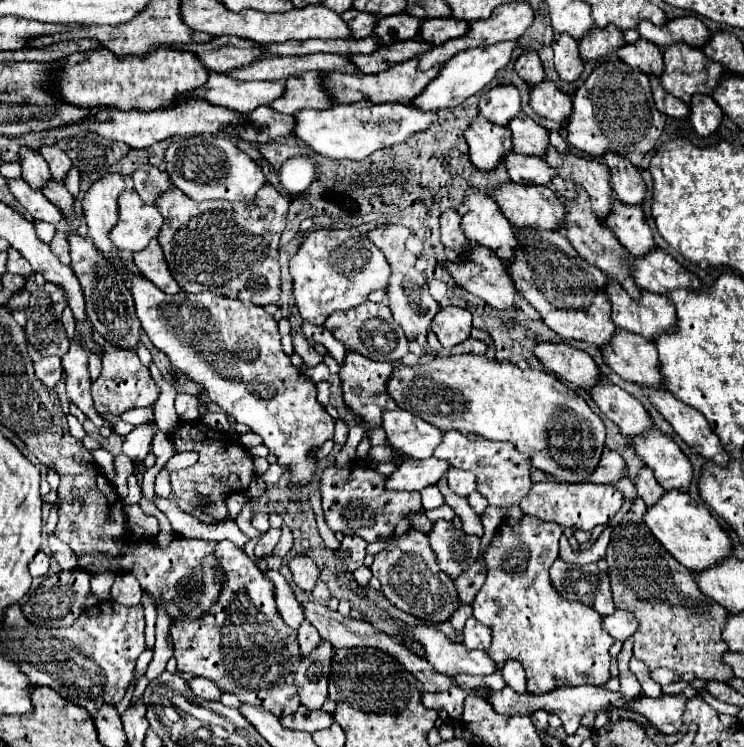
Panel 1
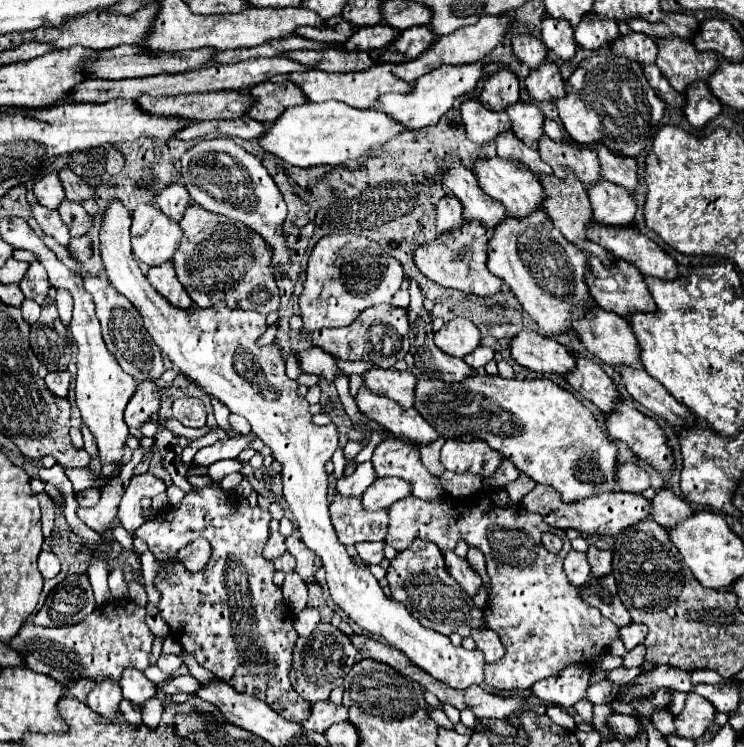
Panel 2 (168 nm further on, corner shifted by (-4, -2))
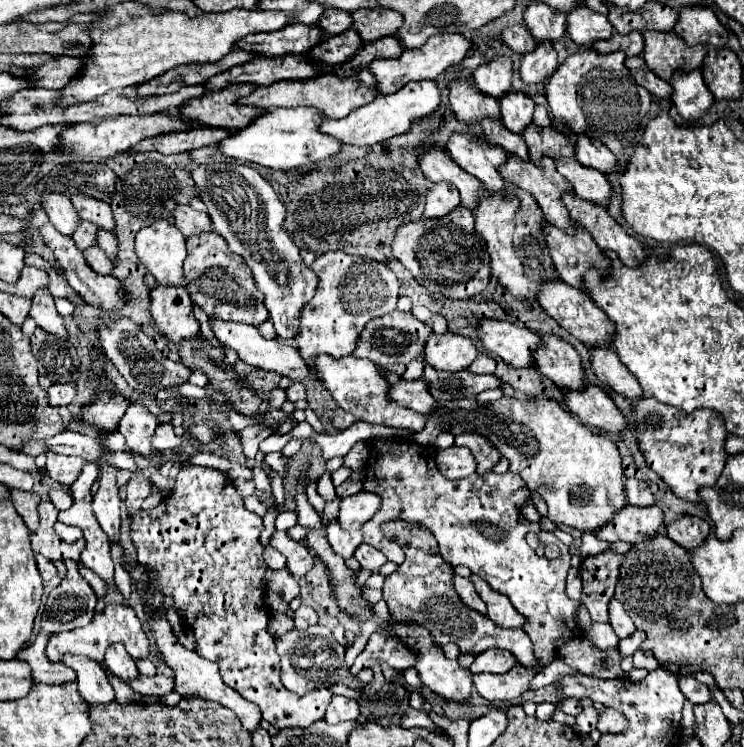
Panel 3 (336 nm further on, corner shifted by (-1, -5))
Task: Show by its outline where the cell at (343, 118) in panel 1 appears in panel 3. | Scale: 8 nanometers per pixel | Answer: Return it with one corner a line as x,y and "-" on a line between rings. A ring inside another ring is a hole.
274,108
258,116
246,128
234,130
226,140
220,140
216,144
216,150
240,162
266,166
272,170
290,170
304,164
326,160
338,154
338,150
342,148
338,140
318,132
320,124
322,124
322,116
318,116
314,108

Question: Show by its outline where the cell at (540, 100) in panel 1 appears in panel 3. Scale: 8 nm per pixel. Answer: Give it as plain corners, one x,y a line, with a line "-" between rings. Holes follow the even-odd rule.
538,42
536,52
524,54
522,64
520,64
520,78
532,86
532,84
542,84
548,76
552,76
558,68
556,60
556,50
552,48
552,42

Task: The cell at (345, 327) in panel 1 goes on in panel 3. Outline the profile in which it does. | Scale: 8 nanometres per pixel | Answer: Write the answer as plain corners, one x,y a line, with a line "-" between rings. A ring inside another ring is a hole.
394,310
382,318
374,318
366,324
364,332
358,338
358,346
354,350
356,358
368,358
376,366
388,366
388,364
404,364
408,366
412,360
422,356
424,344
428,336
432,334
432,328
426,326
424,322
416,320
410,312
400,312

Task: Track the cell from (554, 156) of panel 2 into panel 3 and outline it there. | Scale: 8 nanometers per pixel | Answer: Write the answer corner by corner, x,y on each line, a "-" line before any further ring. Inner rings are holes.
534,122
526,128
526,132
522,132
526,146
528,146
528,154
530,154
530,162
540,164
542,156
574,156
574,146
568,142
568,138
558,132
554,126
546,126
540,128

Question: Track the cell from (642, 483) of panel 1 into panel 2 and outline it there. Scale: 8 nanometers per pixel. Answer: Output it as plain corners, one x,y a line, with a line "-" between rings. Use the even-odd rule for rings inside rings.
661,487
661,489
655,491
655,497
651,499
651,505
653,505
651,519
657,521
659,525
663,525
665,529
677,525
679,521
683,521
685,517
689,517
693,513
691,505
687,501
683,501
681,497
677,497
667,487

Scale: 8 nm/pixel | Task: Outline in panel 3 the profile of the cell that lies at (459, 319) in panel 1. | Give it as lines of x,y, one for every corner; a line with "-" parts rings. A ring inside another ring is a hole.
432,334
424,348
424,362
430,364
434,370
444,372
460,372
468,370
468,366
478,356
476,346
470,338
458,334

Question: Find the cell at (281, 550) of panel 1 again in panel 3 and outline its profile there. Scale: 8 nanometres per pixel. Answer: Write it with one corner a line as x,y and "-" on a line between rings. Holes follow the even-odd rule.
286,568
284,570
266,570
264,584
268,590
274,590
276,594
280,594
280,598
284,602
292,602
300,594
298,582
290,576
290,572

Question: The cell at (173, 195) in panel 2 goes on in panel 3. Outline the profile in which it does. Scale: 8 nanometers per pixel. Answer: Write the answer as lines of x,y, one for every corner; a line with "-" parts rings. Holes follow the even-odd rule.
178,206
170,218
170,222
174,222
182,234
186,238
194,236
194,234
202,234
202,232
208,232
212,230
212,222
210,222
210,216
204,214
204,212
198,212
190,206

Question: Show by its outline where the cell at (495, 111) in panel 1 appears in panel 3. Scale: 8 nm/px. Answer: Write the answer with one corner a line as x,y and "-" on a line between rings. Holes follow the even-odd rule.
494,56
476,68
472,78
480,92
500,100
512,88
512,60
508,56

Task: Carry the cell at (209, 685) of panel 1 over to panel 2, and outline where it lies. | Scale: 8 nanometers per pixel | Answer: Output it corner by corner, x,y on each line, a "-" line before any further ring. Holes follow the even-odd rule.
173,675
171,681
169,683
161,683
159,689
163,689
165,693
171,693
171,695
187,693
191,697
191,695
197,695
197,689
201,689
201,683
195,677
191,677
191,675
185,675
185,677

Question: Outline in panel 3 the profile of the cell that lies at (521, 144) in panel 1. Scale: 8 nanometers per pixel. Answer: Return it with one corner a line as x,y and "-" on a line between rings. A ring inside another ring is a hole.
510,90
506,96
500,100
500,118
502,124
516,134
522,134
522,130
532,122
534,114
534,100
526,96
524,92

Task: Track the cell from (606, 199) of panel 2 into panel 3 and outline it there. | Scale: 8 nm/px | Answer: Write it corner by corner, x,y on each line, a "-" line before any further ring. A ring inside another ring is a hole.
574,158
570,160
556,160
556,170
570,182
572,190
594,204
606,206
610,200
610,184
606,176
594,168
586,168
578,164

